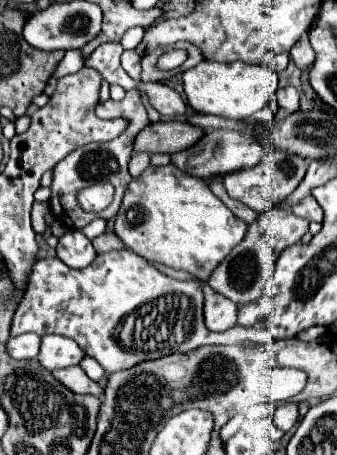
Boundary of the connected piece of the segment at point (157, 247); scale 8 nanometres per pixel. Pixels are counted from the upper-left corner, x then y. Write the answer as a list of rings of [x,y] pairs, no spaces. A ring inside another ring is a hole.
[[[173,163],[165,167],[147,167],[145,173],[131,181],[127,187],[127,193],[123,197],[123,205],[115,217],[115,235],[137,255],[163,263],[173,269],[183,269],[197,279],[207,281],[211,271],[229,255],[229,251],[245,237],[249,225],[245,221],[239,221],[207,187],[203,179],[191,177],[177,169]]]

